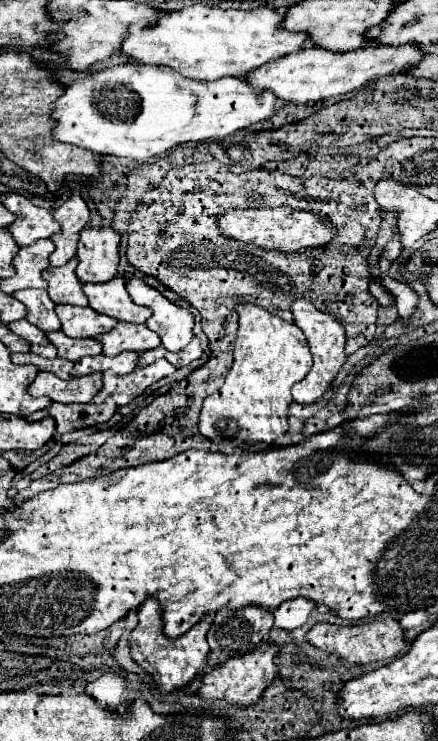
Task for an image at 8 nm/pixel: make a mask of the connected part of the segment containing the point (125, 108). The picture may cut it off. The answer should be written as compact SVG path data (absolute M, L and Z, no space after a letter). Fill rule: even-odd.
M123 64L123 66L111 66L105 68L101 72L95 72L91 76L85 76L77 82L73 82L71 86L67 86L65 94L55 102L53 106L53 118L59 122L57 128L53 130L53 138L59 142L67 142L67 144L75 144L79 148L87 148L99 154L113 154L113 156L123 156L123 158L131 158L131 160L149 160L151 156L161 156L163 152L167 152L169 148L183 144L183 142L201 142L201 140L221 140L237 130L243 130L251 124L269 120L273 114L277 112L277 98L273 92L261 92L261 90L253 90L253 86L249 86L249 82L245 78L221 78L215 82L195 82L189 80L177 72L173 72L171 68L163 68L163 66L149 66L149 64Z

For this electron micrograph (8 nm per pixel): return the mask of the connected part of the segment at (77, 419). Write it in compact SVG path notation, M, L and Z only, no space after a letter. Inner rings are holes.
M107 398L103 404L89 402L89 406L61 406L59 402L53 402L49 408L41 412L33 412L29 420L35 422L45 416L51 416L57 422L57 434L65 434L77 428L107 422L115 414L115 410L118 410L118 406L111 398Z

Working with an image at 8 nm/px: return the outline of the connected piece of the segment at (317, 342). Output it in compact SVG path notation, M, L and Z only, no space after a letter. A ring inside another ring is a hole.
M297 298L291 304L291 312L295 316L295 324L305 332L311 354L313 354L313 368L309 370L309 374L301 382L297 382L293 386L293 400L303 406L309 406L309 404L315 404L321 396L325 396L325 392L331 388L331 382L335 380L335 376L339 374L339 370L347 362L347 354L345 354L347 336L345 336L343 324L335 316L317 310L311 304L311 300L307 300L307 298Z

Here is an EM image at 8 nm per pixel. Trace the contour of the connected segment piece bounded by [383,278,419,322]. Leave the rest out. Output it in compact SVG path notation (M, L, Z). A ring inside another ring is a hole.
M383 278L383 284L389 292L395 292L395 304L399 310L399 318L409 322L419 306L419 294L409 294L409 284L393 278Z

